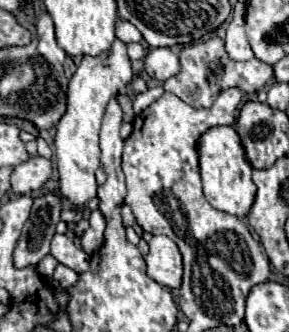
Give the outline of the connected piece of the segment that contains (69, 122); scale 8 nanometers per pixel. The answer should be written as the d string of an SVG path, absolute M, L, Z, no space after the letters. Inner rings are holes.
M115 39L109 51L99 57L83 57L79 69L69 81L67 89L67 109L61 121L57 123L55 135L55 153L57 153L57 169L59 169L59 189L61 197L65 197L75 211L83 213L89 199L97 197L97 181L95 171L101 165L101 149L99 132L105 107L113 95L129 85L133 77L131 61L127 57L127 45Z

